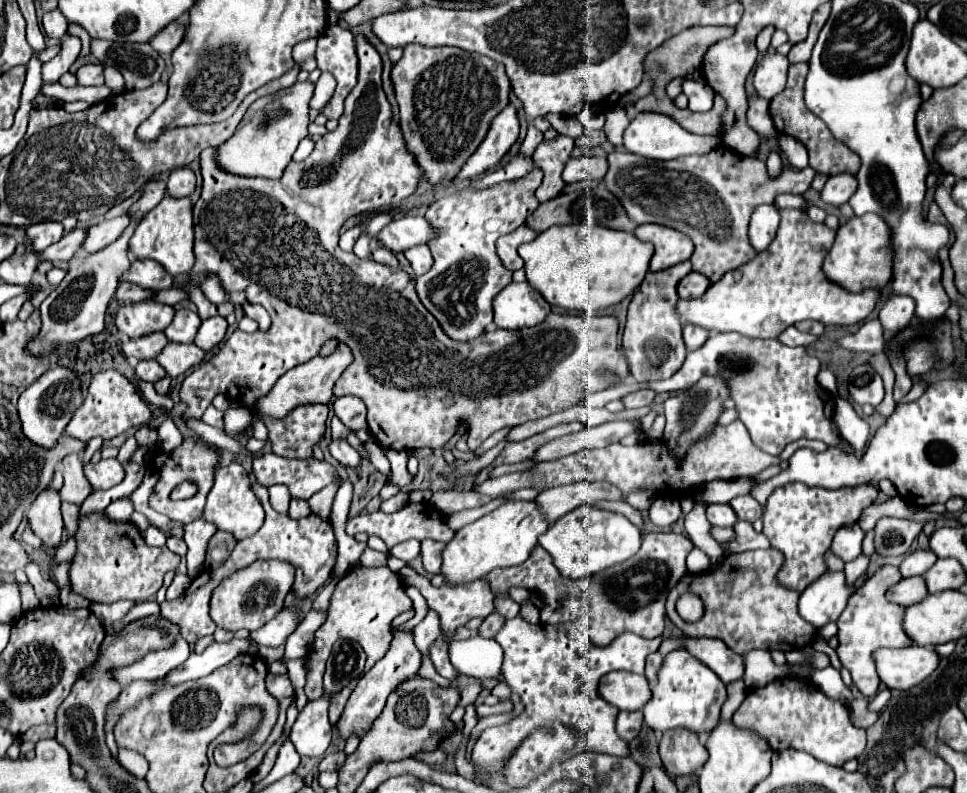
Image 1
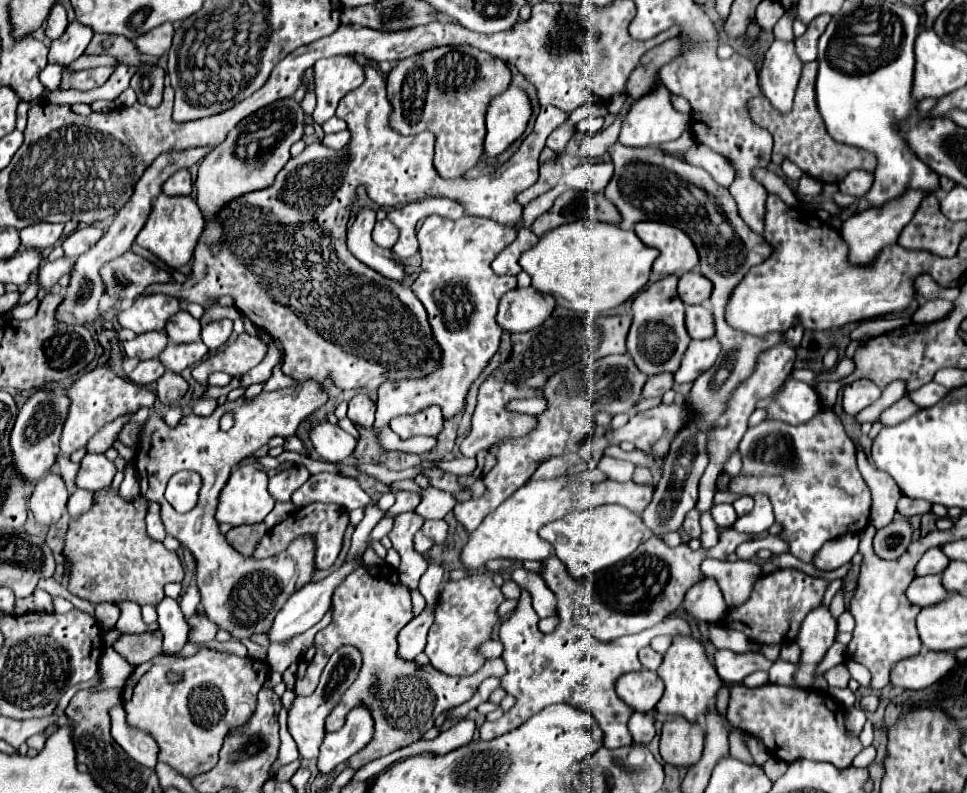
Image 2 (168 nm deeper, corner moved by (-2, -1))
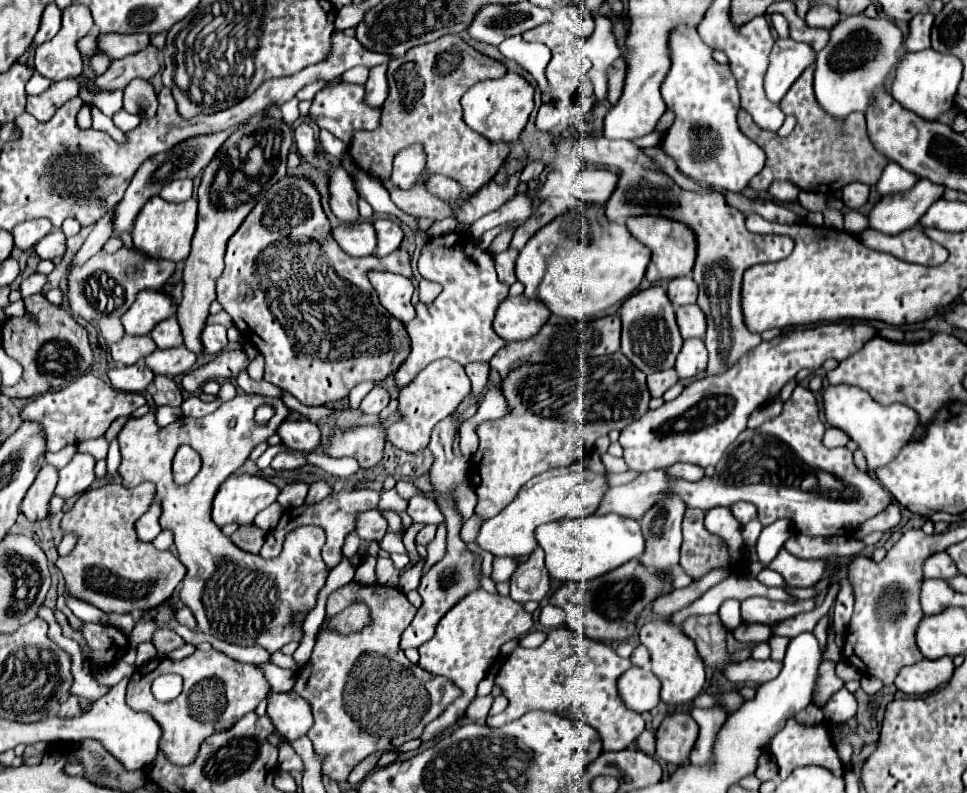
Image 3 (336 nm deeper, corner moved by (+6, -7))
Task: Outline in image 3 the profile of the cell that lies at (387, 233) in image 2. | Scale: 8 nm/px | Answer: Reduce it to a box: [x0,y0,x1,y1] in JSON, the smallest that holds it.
[333,221,377,257]

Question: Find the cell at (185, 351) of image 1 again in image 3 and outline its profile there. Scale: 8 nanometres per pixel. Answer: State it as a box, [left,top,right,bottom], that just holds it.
[145,347,197,377]

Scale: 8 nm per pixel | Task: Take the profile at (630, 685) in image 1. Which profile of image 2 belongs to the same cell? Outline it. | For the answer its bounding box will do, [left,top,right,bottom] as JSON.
[617,671,663,711]

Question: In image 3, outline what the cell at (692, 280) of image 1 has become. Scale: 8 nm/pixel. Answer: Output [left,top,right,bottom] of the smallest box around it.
[667,277,697,309]

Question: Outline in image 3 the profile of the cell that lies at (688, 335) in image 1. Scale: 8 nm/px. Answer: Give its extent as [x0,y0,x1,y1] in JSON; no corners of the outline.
[675,305,705,339]

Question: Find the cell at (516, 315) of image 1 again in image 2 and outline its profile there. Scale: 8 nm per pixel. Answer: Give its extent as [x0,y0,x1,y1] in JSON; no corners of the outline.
[497,287,555,333]

